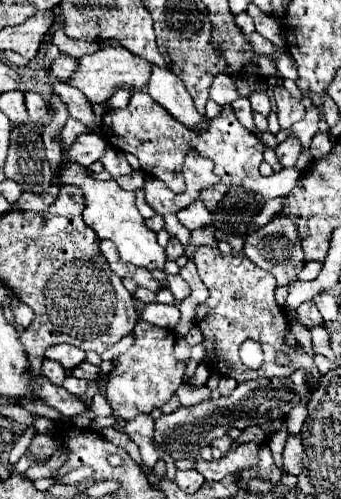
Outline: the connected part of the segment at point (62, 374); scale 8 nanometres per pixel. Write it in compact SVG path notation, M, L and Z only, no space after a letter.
M44 359L44 363L42 363L42 375L48 377L54 385L62 385L62 381L66 379L66 369L60 363L56 363L56 361Z

